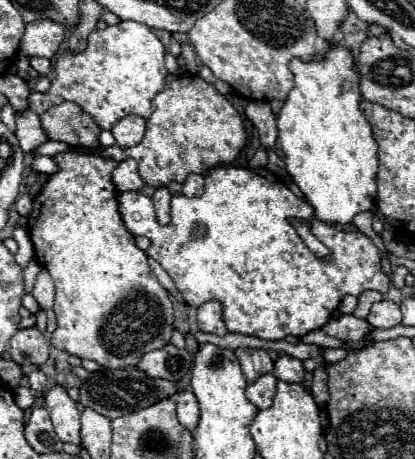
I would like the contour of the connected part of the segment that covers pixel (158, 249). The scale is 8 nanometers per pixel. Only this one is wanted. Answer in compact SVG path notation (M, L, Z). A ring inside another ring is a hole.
M215 166L205 174L205 192L197 198L175 194L171 198L171 224L161 226L157 222L151 198L141 192L121 192L119 212L131 234L147 236L151 246L147 256L157 260L163 270L173 278L177 290L185 302L199 308L207 300L219 300L223 304L225 326L233 334L257 336L261 340L283 340L285 336L305 336L323 328L331 314L339 308L343 296L359 296L365 290L387 292L391 280L381 270L381 254L369 236L361 230L337 230L333 224L325 224L315 218L313 206L297 198L275 174L267 168L237 168ZM291 220L311 222L311 232L331 250L331 258L323 260L315 256Z

